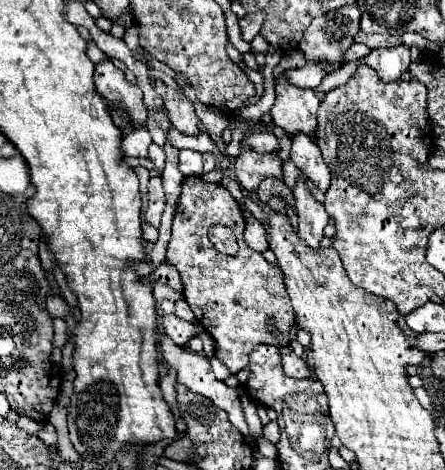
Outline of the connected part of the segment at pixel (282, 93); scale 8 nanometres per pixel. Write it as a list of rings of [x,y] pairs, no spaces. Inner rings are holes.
[[[286,75],[276,79],[276,103],[270,115],[272,123],[282,127],[290,137],[298,133],[314,137],[318,105],[320,101],[312,89],[302,91],[286,83]]]

